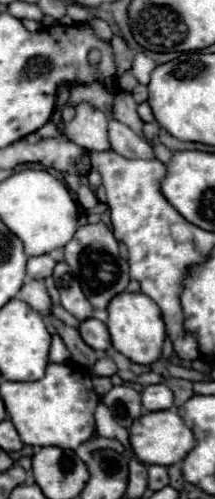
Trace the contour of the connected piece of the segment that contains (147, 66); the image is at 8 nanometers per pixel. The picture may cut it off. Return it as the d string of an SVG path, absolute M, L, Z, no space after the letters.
M137 53L137 55L135 55L135 61L133 61L131 73L135 75L135 79L137 79L141 85L147 85L155 67L157 67L157 63L155 63L151 57L147 57L145 53Z

